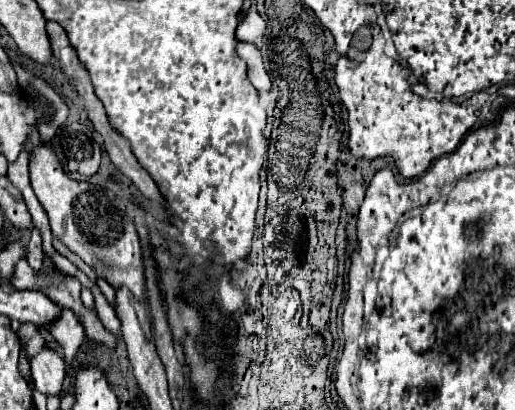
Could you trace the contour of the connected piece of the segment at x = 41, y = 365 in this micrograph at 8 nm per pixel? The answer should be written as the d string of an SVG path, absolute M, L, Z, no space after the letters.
M42 348L30 358L32 378L42 394L60 394L64 380L64 360L54 348Z

